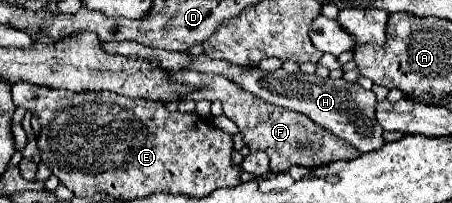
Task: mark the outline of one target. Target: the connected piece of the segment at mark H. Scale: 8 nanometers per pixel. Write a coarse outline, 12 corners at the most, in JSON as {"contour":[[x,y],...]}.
{"contour":[[131,40],[107,52],[221,74],[309,116],[361,154],[385,144],[377,98],[357,82],[241,68]]}

